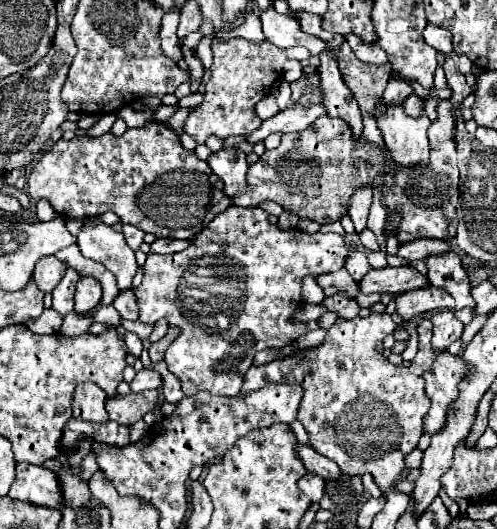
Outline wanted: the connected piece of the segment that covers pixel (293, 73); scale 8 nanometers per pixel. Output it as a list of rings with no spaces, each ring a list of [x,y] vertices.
[[[288,60],[286,66],[284,66],[284,80],[294,82],[302,76],[302,72],[304,72],[304,66],[302,66],[300,60]]]

